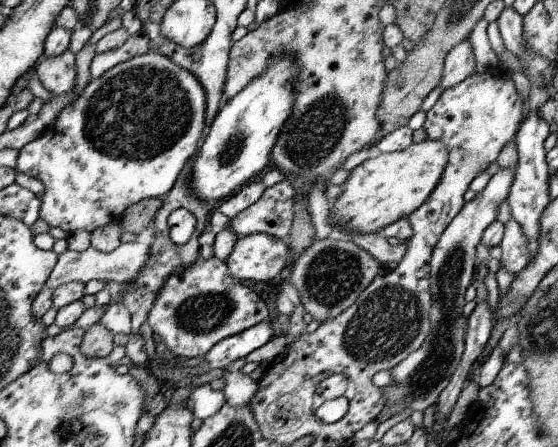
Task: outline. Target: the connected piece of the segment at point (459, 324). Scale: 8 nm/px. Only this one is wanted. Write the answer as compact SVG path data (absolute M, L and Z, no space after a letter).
M517 166L513 170L501 168L491 176L483 191L477 192L475 198L461 208L459 214L445 228L437 246L433 248L432 258L429 260L432 329L419 350L415 350L401 364L389 370L389 374L393 376L393 384L381 390L385 396L384 407L389 408L391 417L399 412L405 412L407 408L413 412L417 410L424 413L429 406L438 402L441 392L451 382L451 376L455 374L464 352L464 335L468 325L462 313L467 303L466 291L472 285L476 270L476 248L481 242L483 232L489 228L489 224L497 220L497 208L503 202L508 202L515 172L517 172Z

